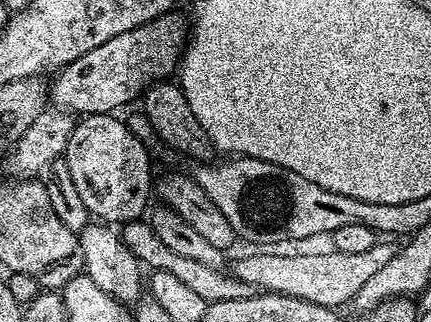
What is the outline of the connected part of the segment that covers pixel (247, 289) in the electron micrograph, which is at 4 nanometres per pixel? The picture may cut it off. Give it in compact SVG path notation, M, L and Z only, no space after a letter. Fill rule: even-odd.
M146 220L126 222L122 226L121 236L125 247L133 251L140 265L151 271L169 271L177 280L184 282L195 292L200 299L205 299L208 305L213 303L225 303L229 299L249 299L256 296L257 290L249 283L237 279L235 274L224 271L207 263L197 263L197 259L188 259L185 255L176 255L173 250L152 231L150 224Z

